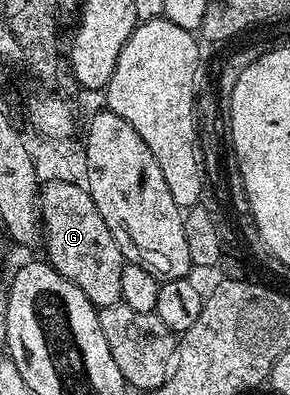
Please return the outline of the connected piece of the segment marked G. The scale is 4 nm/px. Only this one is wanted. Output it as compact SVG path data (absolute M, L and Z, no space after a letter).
M50 182L38 191L39 199L39 217L41 219L41 230L45 235L45 244L47 240L46 261L58 274L63 274L85 296L96 308L105 306L117 306L121 302L121 268L125 265L125 259L121 248L117 248L117 240L105 228L105 220L101 220L101 212L97 212L97 204L89 196L87 189L78 187L77 184Z

